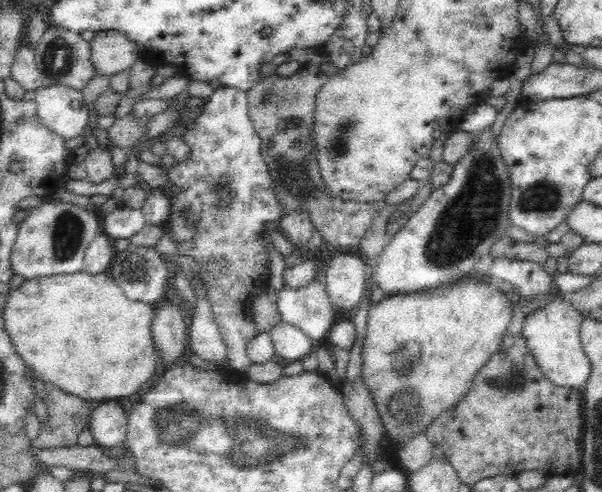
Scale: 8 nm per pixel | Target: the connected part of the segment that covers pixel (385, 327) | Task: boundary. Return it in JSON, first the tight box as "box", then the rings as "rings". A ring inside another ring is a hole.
{"box":[361,271,515,444],"rings":[[[477,271],[472,274],[459,278],[455,283],[448,283],[445,285],[438,285],[431,289],[425,289],[424,291],[401,293],[400,296],[389,295],[382,298],[378,295],[378,298],[373,301],[368,310],[367,325],[365,327],[366,337],[363,340],[363,349],[361,353],[362,357],[362,381],[368,385],[370,389],[370,395],[374,397],[374,403],[376,403],[376,411],[382,418],[382,423],[385,429],[385,435],[392,439],[394,444],[404,444],[406,440],[410,440],[414,434],[420,434],[420,432],[426,432],[428,426],[434,422],[434,419],[444,411],[456,406],[456,403],[468,392],[474,376],[480,368],[484,367],[486,362],[490,360],[492,354],[498,351],[501,346],[504,335],[507,334],[508,324],[512,320],[512,311],[515,308],[515,304],[506,297],[496,286],[498,281],[495,281],[490,276],[481,276]]]}

